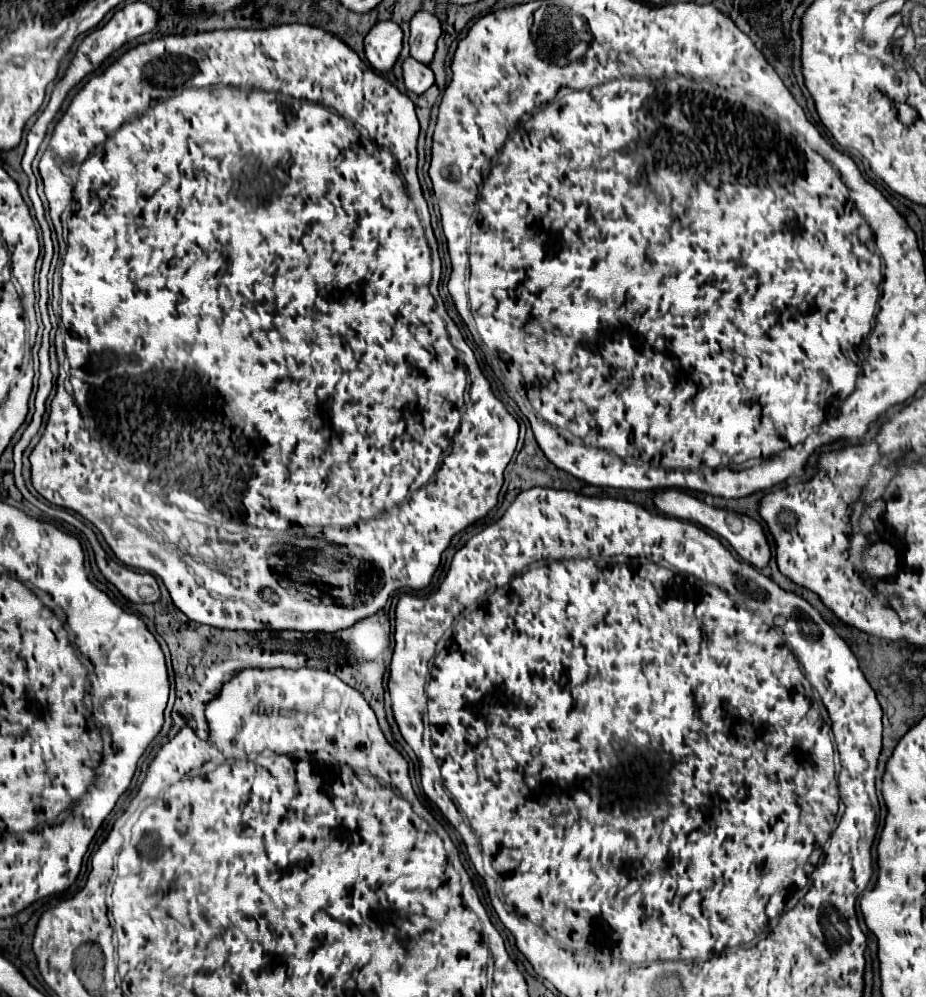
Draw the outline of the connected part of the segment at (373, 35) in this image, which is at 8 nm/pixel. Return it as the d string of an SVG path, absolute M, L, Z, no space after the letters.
M378 22L364 38L364 52L368 64L384 74L390 72L402 50L402 30L396 22Z

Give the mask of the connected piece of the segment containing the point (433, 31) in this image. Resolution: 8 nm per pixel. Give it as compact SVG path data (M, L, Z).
M420 10L418 14L414 14L410 22L410 32L410 56L420 64L430 66L436 50L436 40L442 34L438 18L434 14Z

